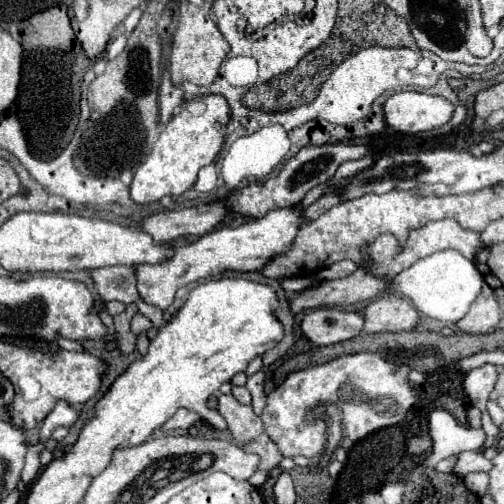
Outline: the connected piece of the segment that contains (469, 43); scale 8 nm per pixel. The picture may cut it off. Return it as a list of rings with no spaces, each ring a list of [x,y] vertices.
[[[468,14],[466,24],[468,24],[468,30],[464,36],[464,46],[478,58],[488,56],[492,50],[492,40],[488,38],[488,34],[484,30],[482,18],[476,14]]]

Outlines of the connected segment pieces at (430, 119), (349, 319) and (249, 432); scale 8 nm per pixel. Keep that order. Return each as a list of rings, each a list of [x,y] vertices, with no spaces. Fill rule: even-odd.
[[[398,92],[384,104],[386,122],[390,128],[404,134],[428,132],[444,126],[452,114],[454,104],[442,96],[422,92]]]
[[[336,306],[308,311],[300,324],[304,336],[318,346],[328,346],[328,344],[350,340],[362,332],[362,326],[364,326],[362,312],[342,310]]]
[[[222,394],[218,398],[218,412],[224,416],[224,420],[228,422],[228,430],[236,440],[240,440],[240,444],[252,442],[264,432],[264,424],[260,416],[254,414],[252,406],[240,404],[232,394],[230,396]]]

